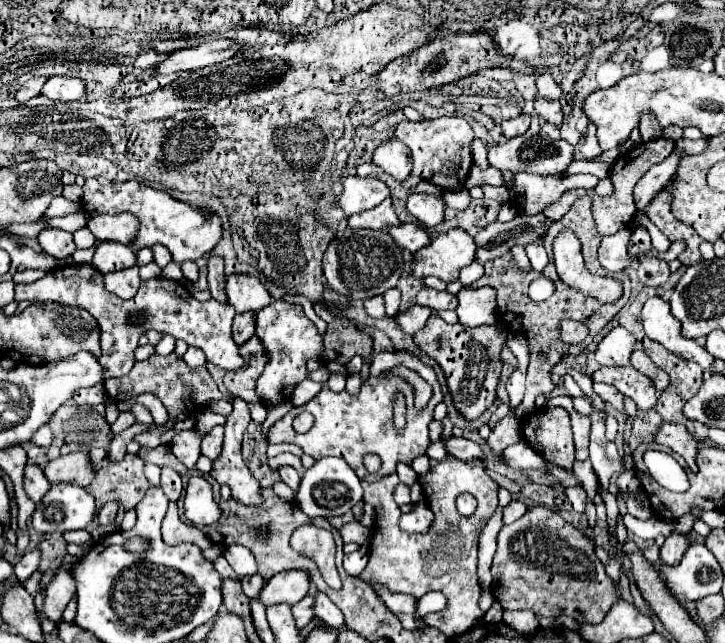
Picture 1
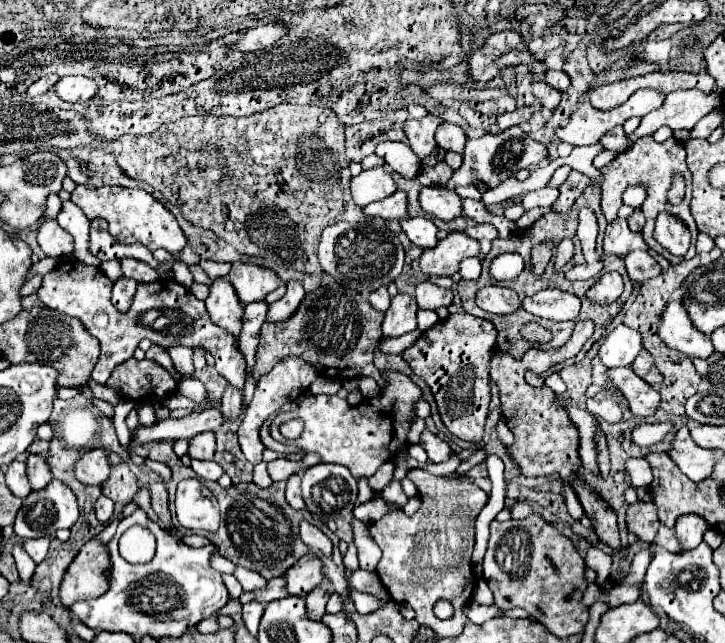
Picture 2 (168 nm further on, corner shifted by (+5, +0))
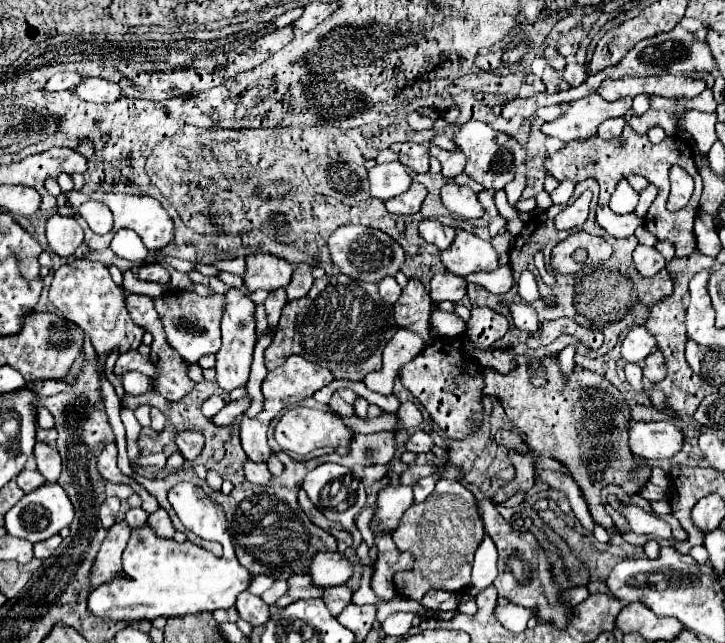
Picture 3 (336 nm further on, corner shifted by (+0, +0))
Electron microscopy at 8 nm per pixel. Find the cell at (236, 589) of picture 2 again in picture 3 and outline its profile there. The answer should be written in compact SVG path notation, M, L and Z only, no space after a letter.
M247 590L237 596L235 606L237 606L239 618L249 622L251 626L259 626L259 624L265 624L269 620L269 606L259 596L253 596Z

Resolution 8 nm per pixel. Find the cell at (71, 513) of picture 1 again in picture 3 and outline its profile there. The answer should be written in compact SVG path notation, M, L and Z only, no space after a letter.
M55 482L55 484L47 484L47 486L39 486L35 488L33 492L25 494L7 514L5 514L5 528L11 536L15 538L23 538L23 540L29 540L29 542L41 542L41 540L47 540L55 534L59 534L61 528L65 526L71 526L75 518L75 510L73 510L73 504L69 502L65 490L61 490L61 486Z

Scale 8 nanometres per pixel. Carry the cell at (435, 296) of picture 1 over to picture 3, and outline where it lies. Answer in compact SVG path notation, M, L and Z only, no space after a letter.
M437 272L431 278L429 296L435 304L439 304L443 300L457 304L465 294L467 294L467 282L461 276L453 276L449 272Z

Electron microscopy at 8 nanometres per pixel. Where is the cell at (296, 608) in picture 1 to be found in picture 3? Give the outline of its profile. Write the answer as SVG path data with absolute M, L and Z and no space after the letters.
M331 586L323 590L323 602L327 604L329 612L337 616L349 602L351 602L351 590L347 586Z

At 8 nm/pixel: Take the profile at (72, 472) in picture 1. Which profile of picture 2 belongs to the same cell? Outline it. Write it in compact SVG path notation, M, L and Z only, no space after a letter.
M96 448L86 452L76 462L76 476L80 482L86 482L86 484L102 484L110 476L110 462L108 462L106 450Z

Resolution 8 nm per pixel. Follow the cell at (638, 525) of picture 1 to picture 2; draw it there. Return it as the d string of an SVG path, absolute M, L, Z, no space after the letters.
M660 526L660 530L658 530L658 534L656 534L656 540L654 540L656 544L660 544L660 546L664 546L666 550L670 550L670 552L682 552L682 548L680 548L680 542L678 542L678 538L674 536L674 532L672 530L668 530L666 526Z

